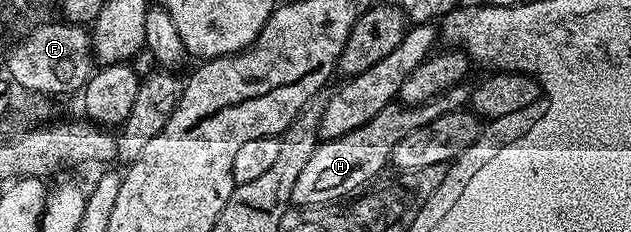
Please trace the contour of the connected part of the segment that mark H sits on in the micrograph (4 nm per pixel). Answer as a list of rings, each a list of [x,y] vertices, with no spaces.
[[[465,83],[455,84],[453,88],[426,104],[407,106],[395,102],[384,106],[384,110],[380,110],[380,114],[375,114],[373,118],[368,118],[364,126],[340,138],[322,140],[318,148],[312,150],[312,158],[304,162],[304,170],[300,170],[300,175],[296,178],[290,199],[291,205],[329,204],[365,189],[375,176],[383,175],[385,168],[382,167],[390,164],[390,155],[392,150],[396,150],[396,142],[408,138],[412,130],[420,130],[420,126],[428,126],[428,122],[440,118],[445,112],[465,109],[469,105],[470,96],[471,89]]]

